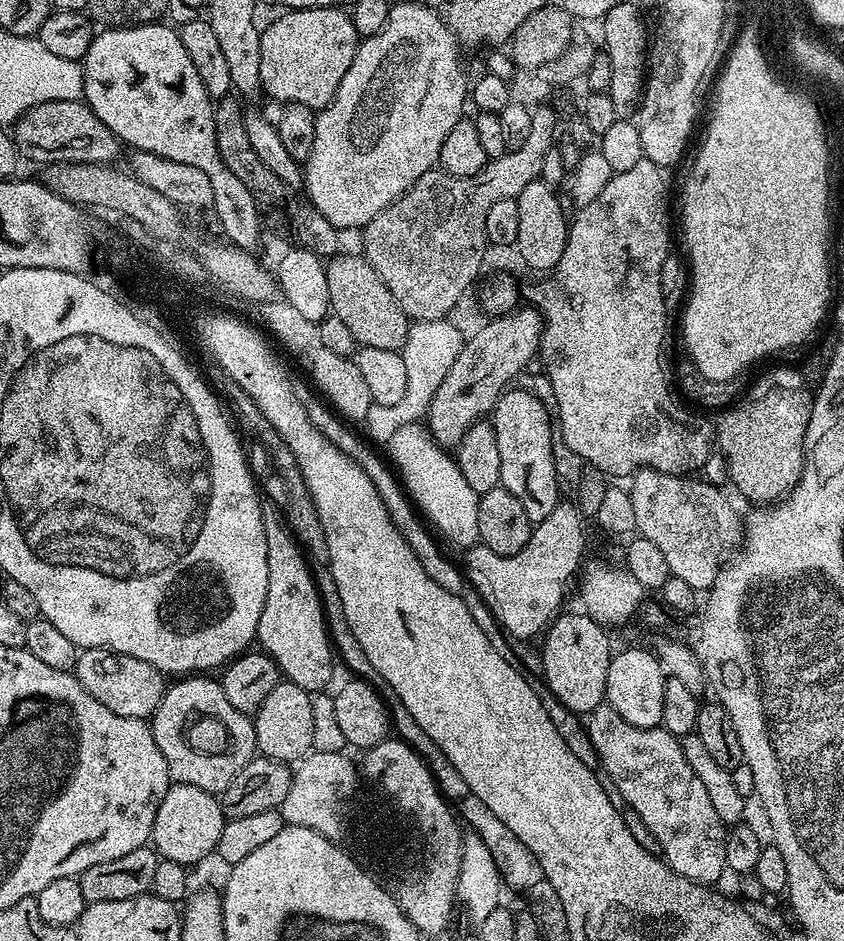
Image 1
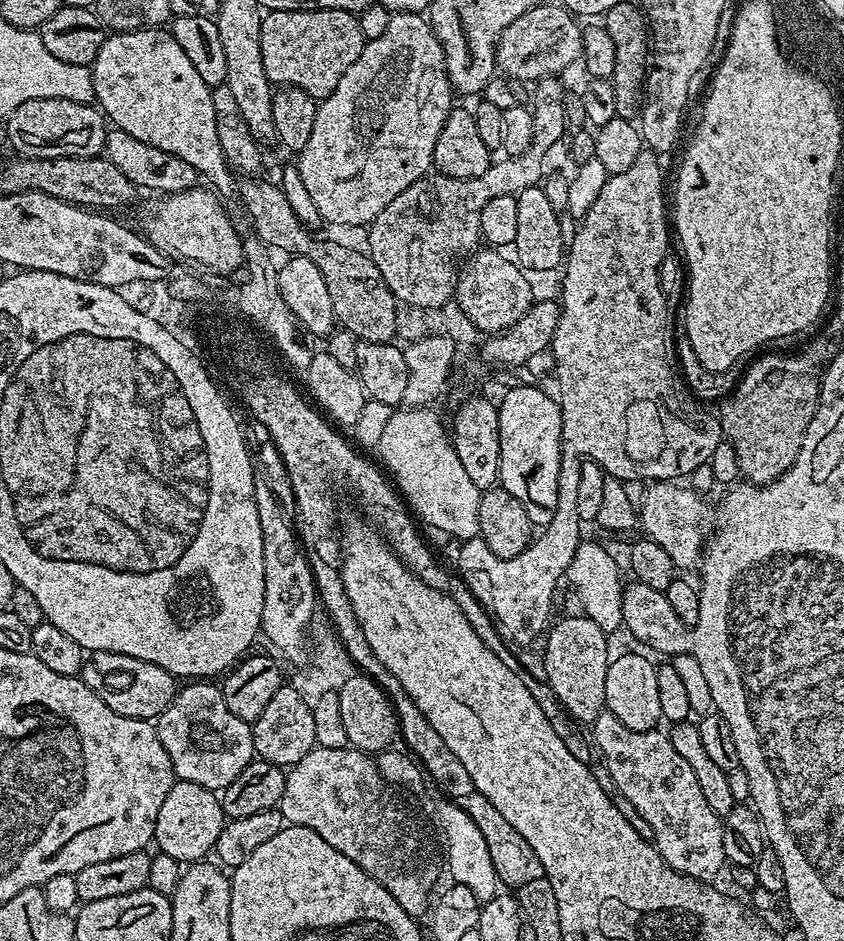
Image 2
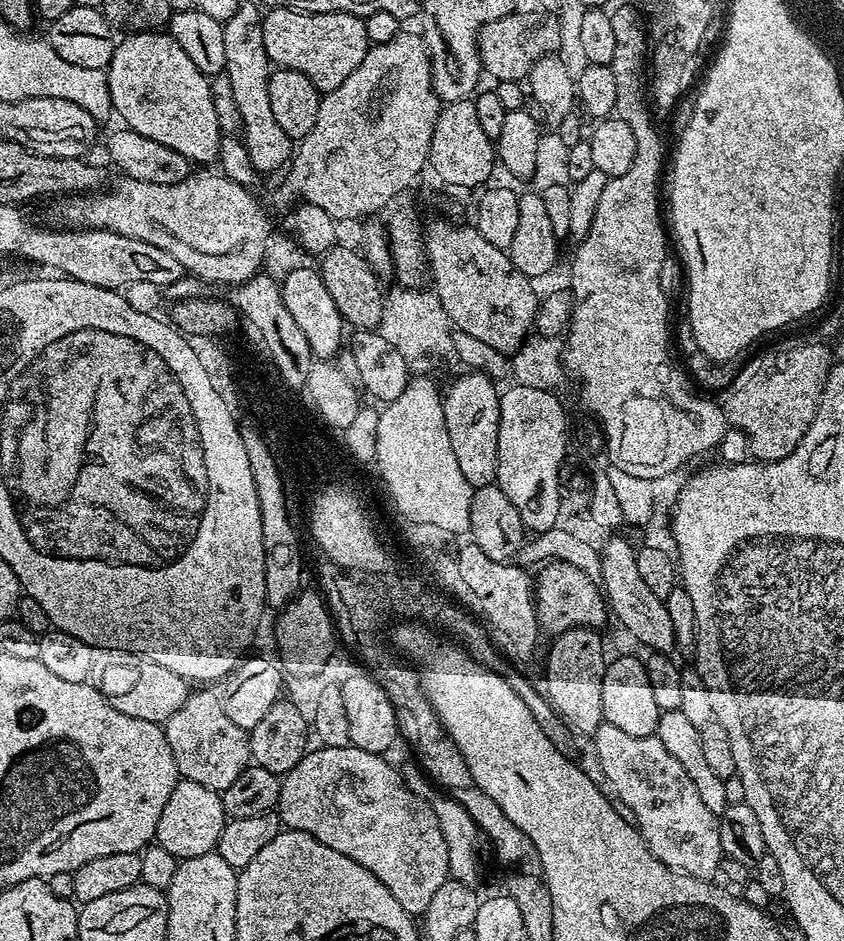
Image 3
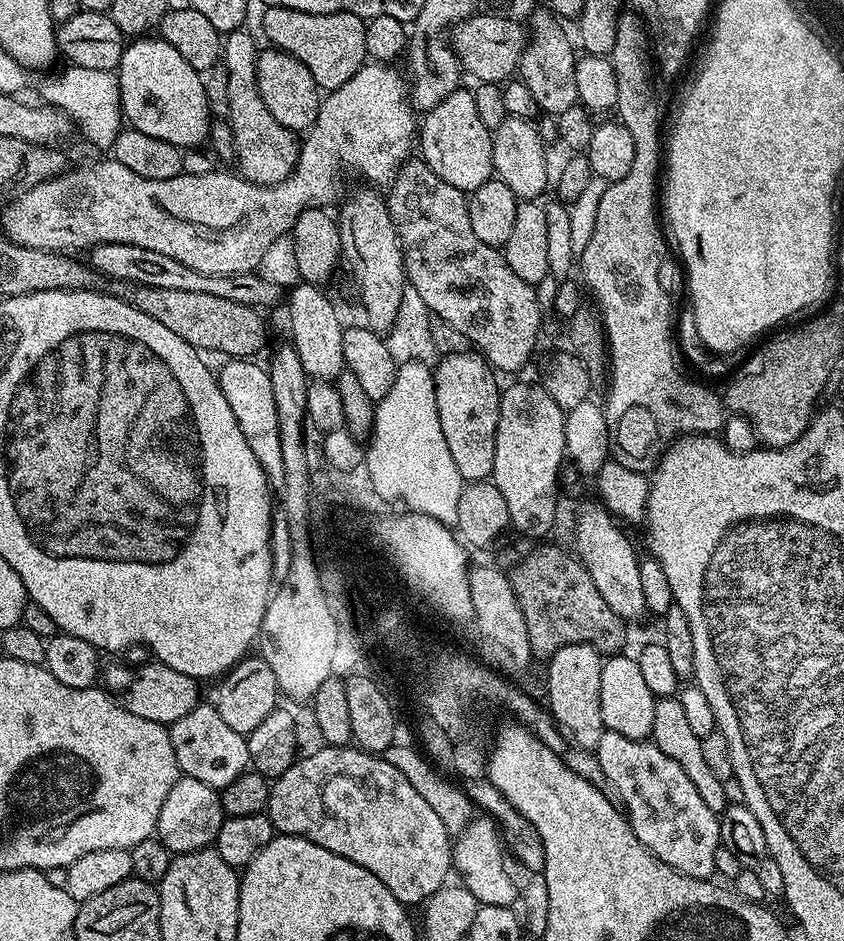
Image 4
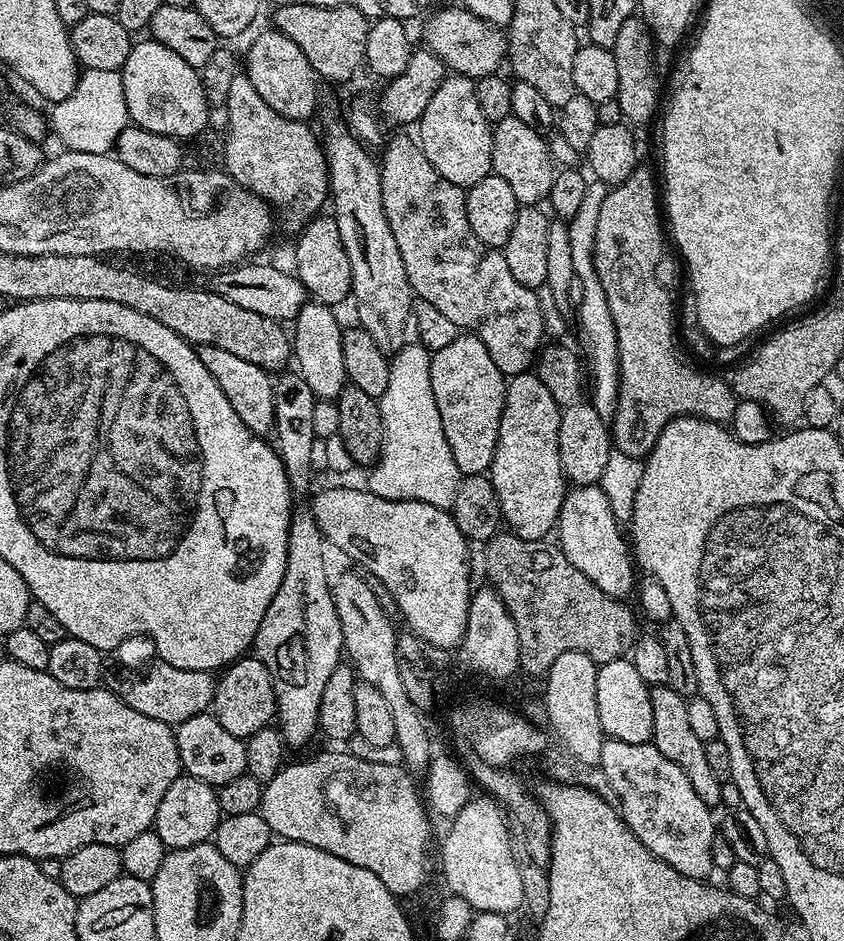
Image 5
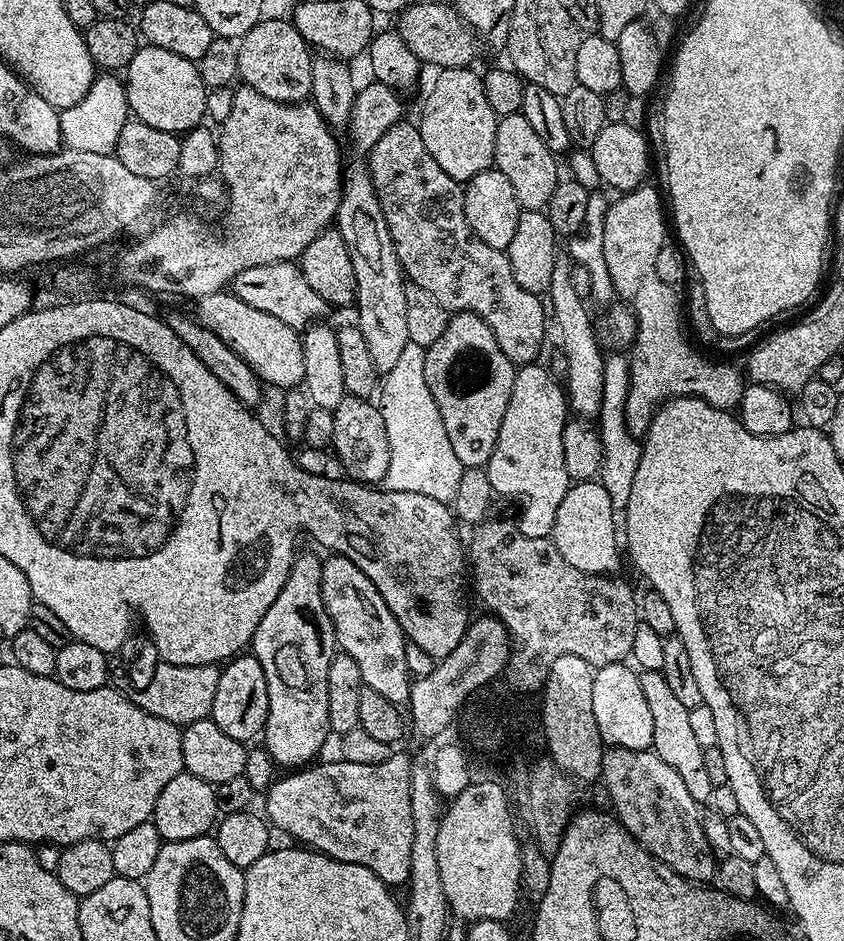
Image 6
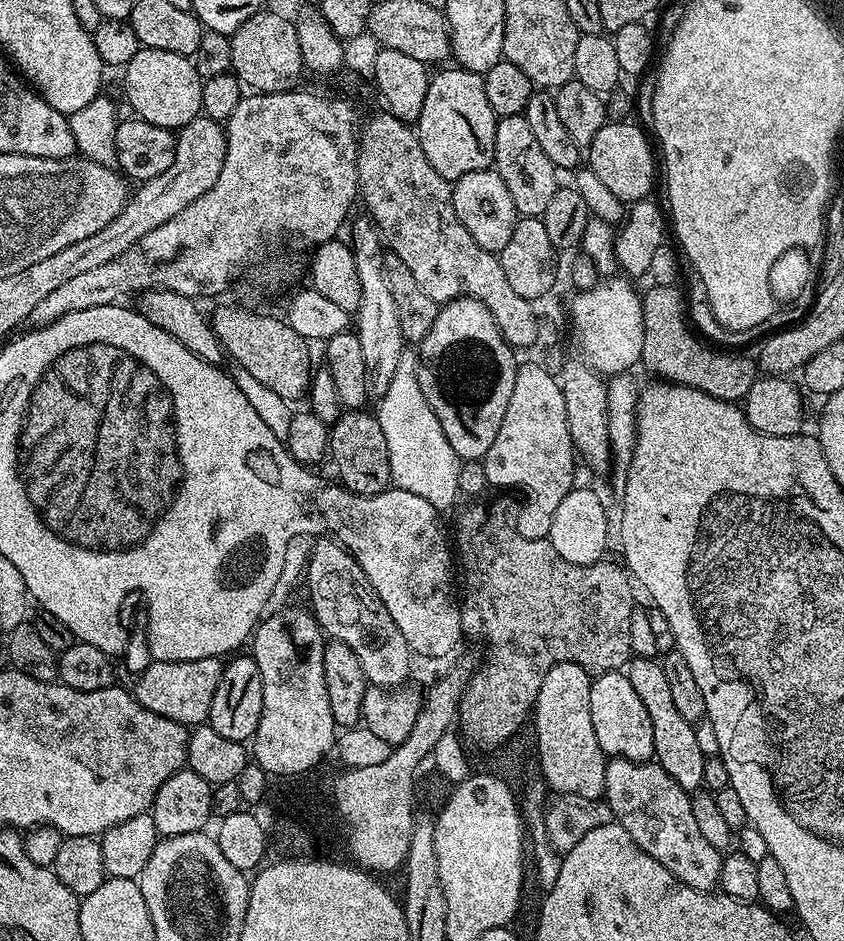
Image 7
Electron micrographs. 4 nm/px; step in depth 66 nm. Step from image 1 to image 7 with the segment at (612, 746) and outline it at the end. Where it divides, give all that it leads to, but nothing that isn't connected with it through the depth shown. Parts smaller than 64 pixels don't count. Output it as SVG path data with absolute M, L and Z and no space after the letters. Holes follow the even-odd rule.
M617 756L605 763L604 773L603 799L608 801L613 821L624 827L632 841L646 850L654 862L662 862L662 866L686 886L715 889L720 882L722 852L710 846L698 830L690 793L682 790L682 786L655 762L637 762Z

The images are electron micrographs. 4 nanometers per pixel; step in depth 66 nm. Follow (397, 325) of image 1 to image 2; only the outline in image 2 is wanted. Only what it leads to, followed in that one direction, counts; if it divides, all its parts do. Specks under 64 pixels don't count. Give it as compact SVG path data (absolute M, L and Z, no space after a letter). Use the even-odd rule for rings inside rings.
M244 178L238 184L239 199L244 199L244 208L248 211L248 216L252 219L251 231L260 239L265 246L272 250L281 248L284 254L295 254L310 258L318 270L322 270L322 278L326 281L326 291L330 294L330 302L334 305L336 323L341 328L345 328L350 334L354 334L357 341L382 342L383 344L393 343L396 337L396 308L398 301L396 296L386 286L378 266L374 266L372 257L367 251L356 248L347 248L344 244L339 244L336 240L312 240L313 233L300 223L300 219L290 210L290 202L286 198L283 187L279 183L264 180L265 178Z

